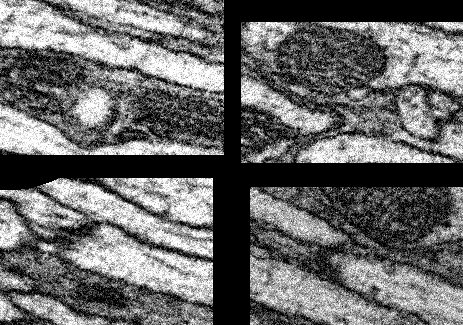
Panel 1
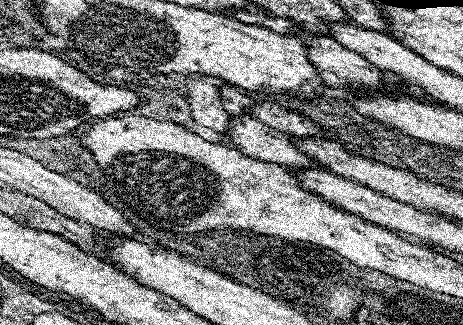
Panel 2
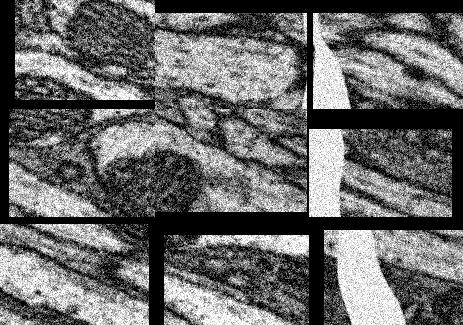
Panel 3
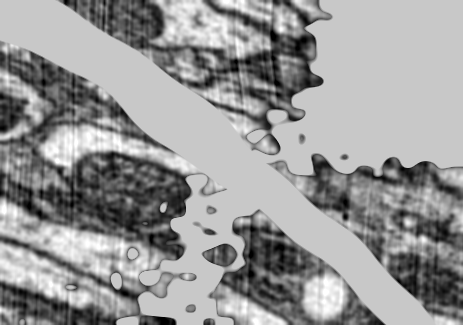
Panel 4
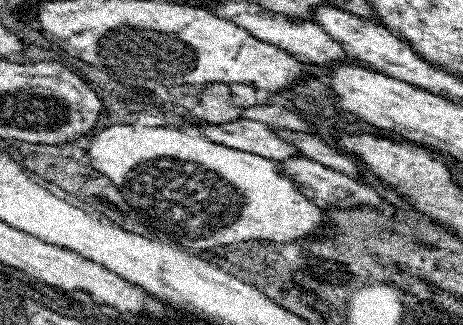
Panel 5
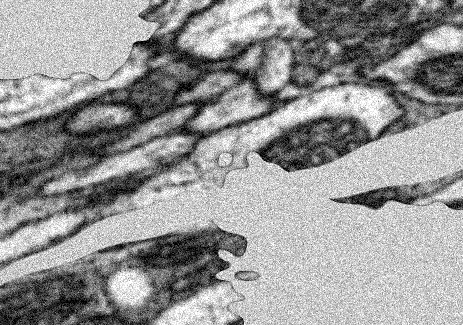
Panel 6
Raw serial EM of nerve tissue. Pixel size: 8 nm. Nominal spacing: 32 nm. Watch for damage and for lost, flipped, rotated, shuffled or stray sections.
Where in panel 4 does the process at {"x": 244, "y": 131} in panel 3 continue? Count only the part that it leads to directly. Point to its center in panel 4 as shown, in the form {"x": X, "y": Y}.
{"x": 224, "y": 92}

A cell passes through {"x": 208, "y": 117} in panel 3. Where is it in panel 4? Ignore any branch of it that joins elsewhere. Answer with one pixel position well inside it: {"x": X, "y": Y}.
{"x": 189, "y": 70}

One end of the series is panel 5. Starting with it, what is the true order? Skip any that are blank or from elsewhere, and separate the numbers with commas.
5, 4, 6, 1, 2, 3

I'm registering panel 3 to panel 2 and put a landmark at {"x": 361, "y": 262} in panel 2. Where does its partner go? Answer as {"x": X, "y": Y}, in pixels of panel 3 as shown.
{"x": 403, "y": 263}

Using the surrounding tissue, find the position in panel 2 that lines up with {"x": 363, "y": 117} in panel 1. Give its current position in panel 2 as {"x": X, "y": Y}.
{"x": 150, "y": 100}

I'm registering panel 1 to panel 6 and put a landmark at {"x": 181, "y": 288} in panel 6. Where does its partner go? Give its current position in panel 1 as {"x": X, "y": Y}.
{"x": 42, "y": 111}

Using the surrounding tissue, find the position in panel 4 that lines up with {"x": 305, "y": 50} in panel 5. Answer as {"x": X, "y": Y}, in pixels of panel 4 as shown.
{"x": 261, "y": 19}

